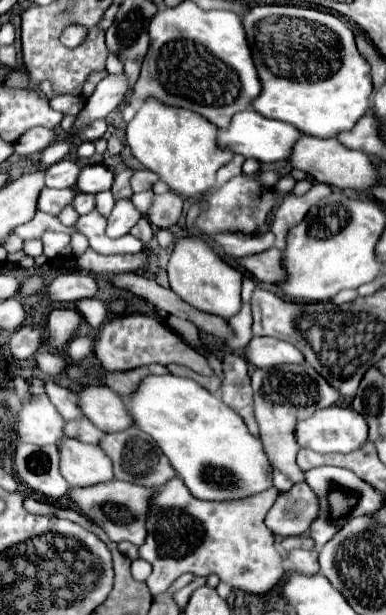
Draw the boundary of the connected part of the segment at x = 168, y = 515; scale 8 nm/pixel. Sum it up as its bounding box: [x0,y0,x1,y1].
[138,477,284,595]

